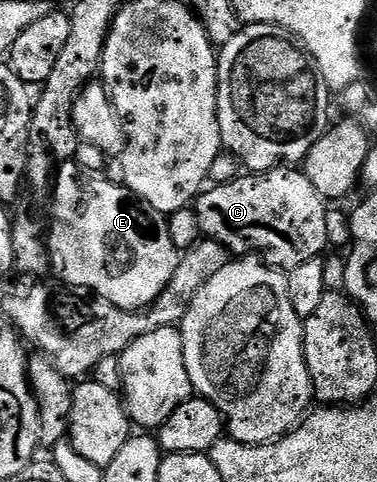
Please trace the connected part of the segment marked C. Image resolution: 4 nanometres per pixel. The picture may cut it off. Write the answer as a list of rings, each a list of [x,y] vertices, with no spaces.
[[[277,168],[275,170],[265,170],[263,172],[248,172],[243,175],[245,178],[236,178],[233,182],[224,182],[221,186],[216,186],[205,189],[203,193],[197,197],[194,203],[196,218],[200,222],[201,231],[207,237],[214,239],[216,242],[221,242],[227,248],[229,255],[232,256],[258,256],[260,261],[265,262],[268,266],[274,266],[277,270],[285,272],[298,268],[298,264],[306,264],[306,260],[314,260],[321,257],[325,252],[324,249],[328,246],[328,210],[326,199],[315,190],[314,184],[310,182],[300,168]]]

